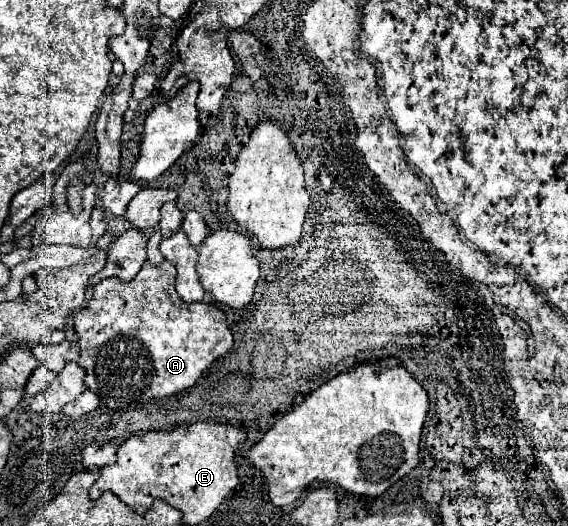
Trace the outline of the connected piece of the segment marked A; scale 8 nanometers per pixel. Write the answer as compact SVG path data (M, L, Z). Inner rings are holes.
M146 261L130 283L122 283L116 277L102 279L92 287L92 297L88 303L74 311L74 331L78 333L80 345L78 365L86 369L86 387L100 397L98 409L126 409L126 405L136 405L142 401L140 395L144 401L176 395L192 387L218 357L232 349L232 333L226 325L226 315L216 305L184 303L174 289L174 277L176 269L168 261L162 261L160 265ZM136 367L138 371L142 367L136 385L140 385L144 393L138 393L134 385Z

